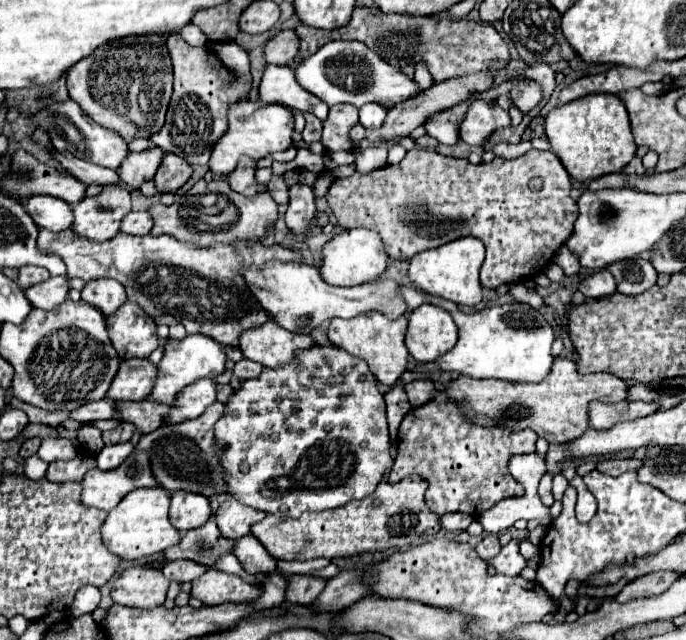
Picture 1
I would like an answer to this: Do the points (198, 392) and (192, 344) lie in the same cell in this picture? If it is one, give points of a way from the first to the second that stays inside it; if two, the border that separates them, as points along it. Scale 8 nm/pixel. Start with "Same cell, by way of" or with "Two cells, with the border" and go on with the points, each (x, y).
Two cells, with the border (172, 404), (172, 402), (177, 400), (179, 393), (185, 387), (204, 378), (214, 379)

